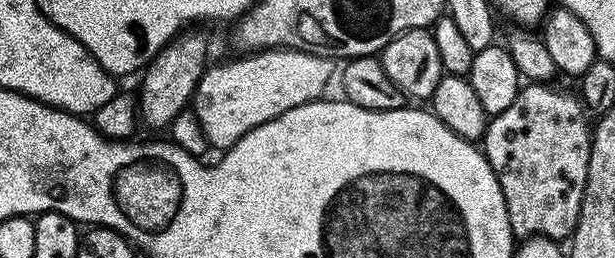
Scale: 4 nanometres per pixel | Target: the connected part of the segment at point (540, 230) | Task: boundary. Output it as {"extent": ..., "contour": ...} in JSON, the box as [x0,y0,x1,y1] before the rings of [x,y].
{"extent":[483,84,593,240],"contour":[[[553,84],[522,85],[515,100],[511,100],[511,108],[503,108],[503,112],[492,115],[485,128],[483,153],[501,185],[509,223],[513,229],[514,239],[517,240],[536,237],[568,239],[577,227],[579,208],[583,204],[587,164],[591,160],[593,143],[591,118],[585,103],[576,93],[568,94],[567,91],[556,90],[555,87]]]}

